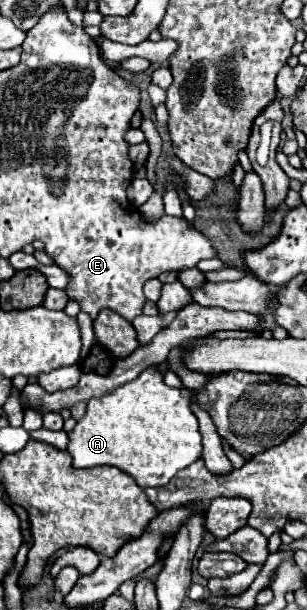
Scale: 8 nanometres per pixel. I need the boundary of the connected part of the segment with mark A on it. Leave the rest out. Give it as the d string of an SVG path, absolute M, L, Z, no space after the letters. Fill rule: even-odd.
M147 368L139 378L127 382L125 386L107 392L101 398L91 398L87 412L77 420L75 428L69 434L67 452L73 458L73 468L91 468L91 466L115 466L121 472L135 478L141 488L159 488L169 484L169 480L189 464L201 458L201 434L197 418L189 406L189 398L181 390L169 388L163 382L163 374L155 368Z

